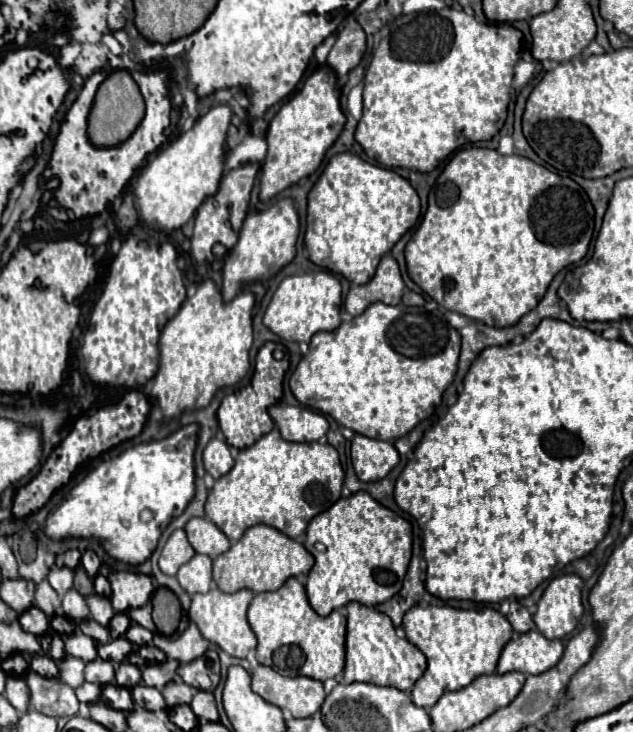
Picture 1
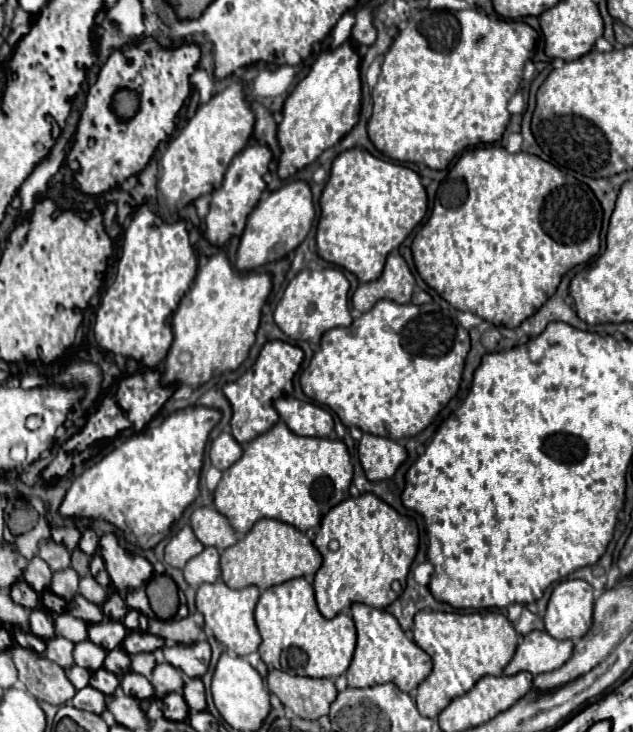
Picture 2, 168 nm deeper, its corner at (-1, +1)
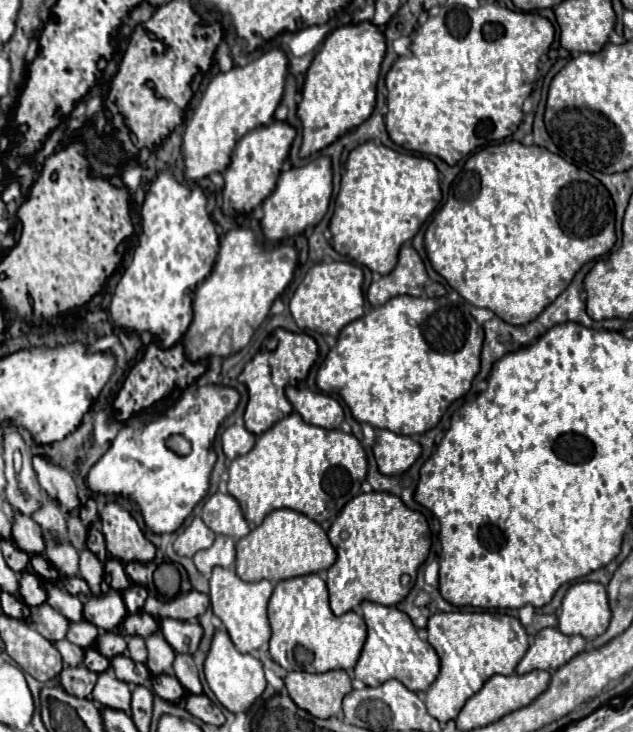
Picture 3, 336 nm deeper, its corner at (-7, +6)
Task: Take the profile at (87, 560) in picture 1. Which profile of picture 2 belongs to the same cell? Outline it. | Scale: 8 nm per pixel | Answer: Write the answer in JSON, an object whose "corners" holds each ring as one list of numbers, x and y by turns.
{"corners":[[86,529,84,533,82,533,82,539,80,539,80,543,78,543,78,547,86,553,86,555,96,555,96,549,98,549,98,537,96,537,96,533,92,531,92,529]]}

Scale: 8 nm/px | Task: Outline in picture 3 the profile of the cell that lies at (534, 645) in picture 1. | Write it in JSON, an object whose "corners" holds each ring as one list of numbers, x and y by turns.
{"corners":[[544,628,534,636,526,656,520,660,516,672,528,674,532,670,558,670,570,658,584,652,586,640,582,636,566,636,558,628]]}

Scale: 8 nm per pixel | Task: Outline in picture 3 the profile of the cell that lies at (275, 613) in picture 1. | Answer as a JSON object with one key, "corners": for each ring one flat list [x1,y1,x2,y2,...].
{"corners":[[318,574,278,582,268,604,268,618,272,626,270,656,288,672,328,672,336,668,350,670,356,666,366,642,364,618,356,612,334,616,328,606,326,582]]}

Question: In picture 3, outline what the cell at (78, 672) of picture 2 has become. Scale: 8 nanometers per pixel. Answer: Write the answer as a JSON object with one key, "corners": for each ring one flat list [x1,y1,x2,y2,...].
{"corners":[[64,638,64,640,56,640,54,646,56,646,56,650,60,652,64,664,68,664,68,666,78,666,78,664,82,664,82,660,84,660,84,650,80,650,80,646,72,646,72,642,68,642,66,638]]}

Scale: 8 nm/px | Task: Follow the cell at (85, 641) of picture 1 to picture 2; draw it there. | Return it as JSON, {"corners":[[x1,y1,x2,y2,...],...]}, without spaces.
{"corners":[[70,613,56,615,54,617,54,627,56,627,58,635,62,635,64,639,68,639,72,643,80,643,80,641,88,639,88,635,86,635,86,627,88,625,82,619,76,619]]}

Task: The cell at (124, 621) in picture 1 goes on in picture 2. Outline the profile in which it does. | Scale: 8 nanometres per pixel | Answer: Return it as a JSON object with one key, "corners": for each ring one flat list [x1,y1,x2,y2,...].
{"corners":[[112,593,112,595,106,599,106,603,102,605,102,613,104,613,108,619,118,619,118,621,122,621,128,611,130,611,130,609,128,609,128,605,126,605,126,601,124,601,124,597,122,597,120,593]]}

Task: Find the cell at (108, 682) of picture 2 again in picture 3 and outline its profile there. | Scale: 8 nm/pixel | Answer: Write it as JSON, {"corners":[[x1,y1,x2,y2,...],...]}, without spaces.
{"corners":[[88,648,84,650,84,666,88,666,94,672,104,672,110,666,110,660,104,658,104,654,100,654,96,648]]}

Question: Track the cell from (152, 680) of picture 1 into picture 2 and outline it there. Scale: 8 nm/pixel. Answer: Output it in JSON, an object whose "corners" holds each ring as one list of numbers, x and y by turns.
{"corners":[[138,653,138,655,132,655,130,659,132,659,132,671,150,679,150,675,156,667,156,657,152,653,150,655,148,653]]}

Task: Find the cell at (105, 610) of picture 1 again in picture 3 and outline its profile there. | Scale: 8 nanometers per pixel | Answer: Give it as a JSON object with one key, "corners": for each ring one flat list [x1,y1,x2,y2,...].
{"corners":[[84,548,80,552,80,570,78,576,84,578,90,586,90,590,100,590,100,582,102,582,102,574,104,574,104,566,102,562,96,558,96,554,92,554,88,548]]}

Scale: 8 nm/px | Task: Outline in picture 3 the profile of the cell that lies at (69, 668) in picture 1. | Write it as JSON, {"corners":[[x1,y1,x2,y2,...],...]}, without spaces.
{"corners":[[48,602,30,608,30,618,28,620,50,642,62,640,66,636,68,620,60,612,52,610,52,606,48,606]]}

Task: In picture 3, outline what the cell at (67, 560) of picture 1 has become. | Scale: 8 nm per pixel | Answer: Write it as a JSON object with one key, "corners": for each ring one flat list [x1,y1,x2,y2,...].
{"corners":[[34,456,32,464,38,474,38,482,40,482,42,490,52,500,56,500,64,512,78,508,80,500,76,496,76,484,68,470,64,470,58,464,50,464,50,460,46,456]]}

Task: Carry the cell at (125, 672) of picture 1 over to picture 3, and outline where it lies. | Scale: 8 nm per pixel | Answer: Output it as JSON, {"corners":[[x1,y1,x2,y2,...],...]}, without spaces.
{"corners":[[100,632,96,638,96,648,108,656,114,658,116,654,124,654,126,652,126,640,120,632]]}

